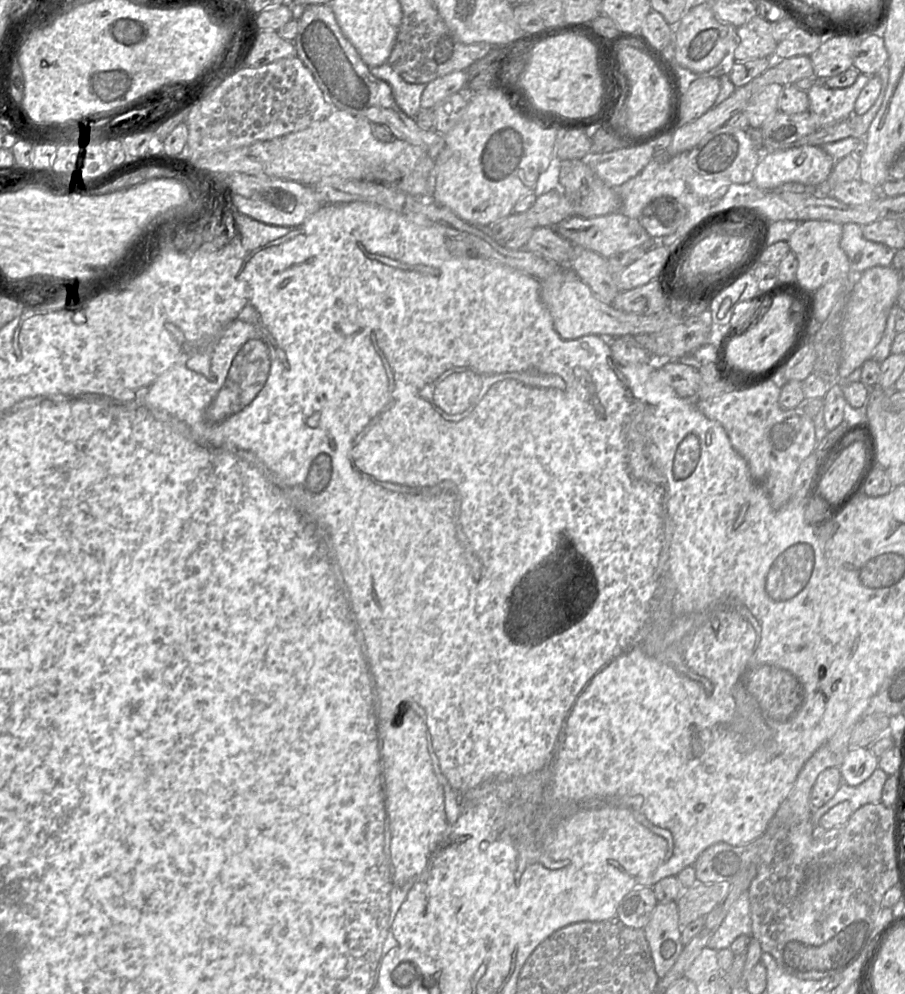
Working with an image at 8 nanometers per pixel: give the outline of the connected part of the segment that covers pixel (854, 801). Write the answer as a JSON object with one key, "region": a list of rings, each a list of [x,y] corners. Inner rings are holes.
{"region":[[[878,767],[867,780],[856,787],[843,782],[827,803],[817,809],[812,808],[811,822],[818,825],[826,812],[843,801],[850,802],[853,813],[865,804],[881,803],[882,789],[888,776]]]}

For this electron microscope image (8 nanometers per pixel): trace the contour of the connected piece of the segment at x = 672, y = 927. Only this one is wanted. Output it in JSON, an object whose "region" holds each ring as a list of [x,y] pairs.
{"region":[[[658,902],[643,928],[658,978],[665,976],[683,950],[681,929],[677,902]]]}

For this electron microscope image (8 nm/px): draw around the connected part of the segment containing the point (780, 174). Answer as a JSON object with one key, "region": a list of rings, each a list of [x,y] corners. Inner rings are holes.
{"region":[[[804,145],[783,150],[765,150],[755,168],[753,183],[763,190],[775,190],[789,182],[817,186],[828,179],[835,162],[820,146]]]}

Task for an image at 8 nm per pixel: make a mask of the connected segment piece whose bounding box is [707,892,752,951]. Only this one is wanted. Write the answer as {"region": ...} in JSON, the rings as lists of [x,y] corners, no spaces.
{"region":[[[743,892],[731,905],[721,925],[709,939],[707,947],[719,951],[729,948],[738,936],[751,934],[750,902],[748,892]]]}

